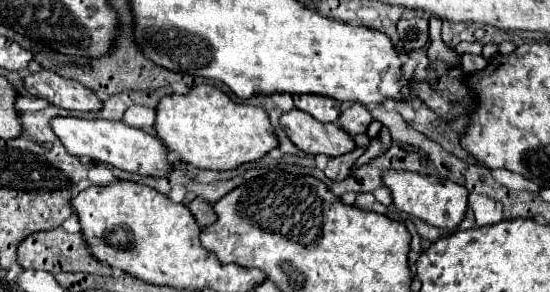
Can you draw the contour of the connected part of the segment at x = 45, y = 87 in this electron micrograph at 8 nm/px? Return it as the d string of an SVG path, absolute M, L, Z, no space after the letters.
M39 71L27 75L25 89L33 97L43 97L53 105L69 111L99 111L103 107L103 103L91 89L81 85L79 81L59 77L53 71Z

